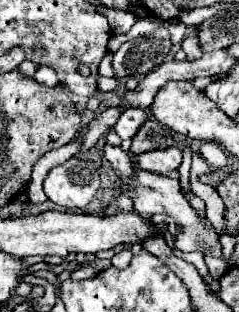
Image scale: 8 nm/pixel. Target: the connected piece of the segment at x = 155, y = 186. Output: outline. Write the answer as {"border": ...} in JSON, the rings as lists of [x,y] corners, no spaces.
{"border":[[[138,169],[136,171],[136,187],[134,193],[128,191],[126,187],[122,187],[122,191],[132,197],[134,201],[134,209],[136,213],[144,218],[150,218],[154,214],[168,215],[174,219],[176,223],[176,237],[174,237],[174,245],[180,251],[198,251],[202,255],[212,255],[212,257],[222,257],[222,245],[220,245],[220,233],[216,231],[216,227],[212,227],[212,223],[206,217],[200,217],[200,213],[188,203],[188,199],[182,195],[180,183],[178,179],[172,177],[164,177],[164,175],[156,175],[156,173],[148,173]]]}

